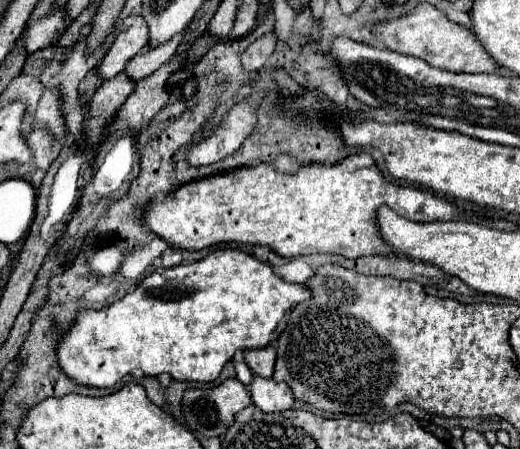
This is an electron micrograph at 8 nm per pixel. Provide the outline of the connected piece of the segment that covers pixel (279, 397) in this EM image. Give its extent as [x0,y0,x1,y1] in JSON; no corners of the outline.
[247,374,293,412]

